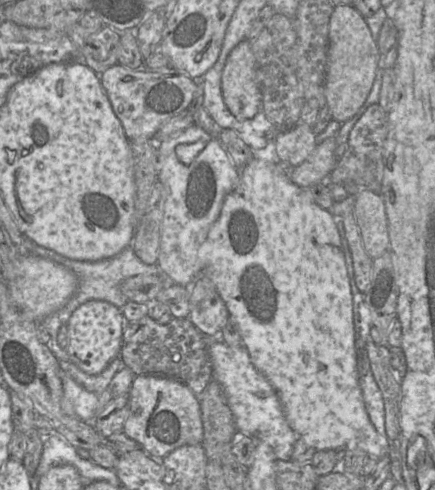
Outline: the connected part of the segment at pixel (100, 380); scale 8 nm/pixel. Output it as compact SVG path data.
M50 339L47 345L58 359L62 371L69 374L85 390L95 394L102 393L108 387L118 370L123 366L123 362L119 356L100 374L90 375L82 371L71 361L67 350L61 348L57 340Z

